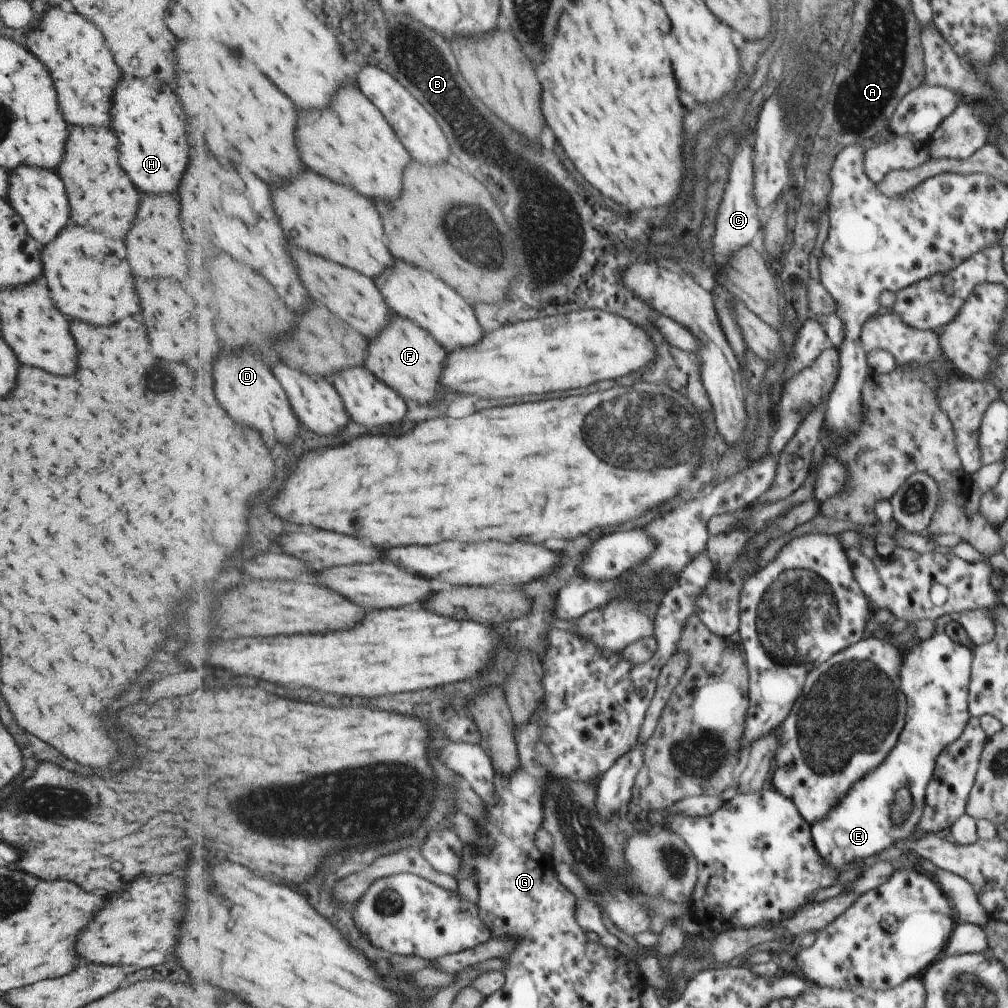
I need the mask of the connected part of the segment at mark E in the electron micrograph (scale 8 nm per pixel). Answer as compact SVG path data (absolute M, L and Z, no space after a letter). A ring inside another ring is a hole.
M967 609L951 614L941 615L934 620L934 634L919 644L912 646L903 655L901 671L898 672L901 680L902 693L906 696L906 724L897 738L897 742L885 759L875 767L873 771L865 775L858 783L855 783L847 796L837 805L831 814L818 823L812 825L811 833L814 843L826 863L835 871L847 868L847 866L864 864L877 856L887 846L892 846L895 840L905 840L913 834L913 828L917 828L923 808L924 788L933 774L935 759L950 742L957 738L969 717L969 684L973 677L973 653L967 646L951 640L951 636L945 632L945 626L957 624L965 632L969 642L976 648L989 643L994 638L994 616L991 611L985 609ZM905 786L912 798L910 815L901 826L895 826L890 819L890 804L893 793L898 788Z

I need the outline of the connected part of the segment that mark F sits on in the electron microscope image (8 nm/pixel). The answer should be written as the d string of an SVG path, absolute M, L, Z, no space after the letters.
M395 314L395 320L391 320L382 334L369 340L368 344L365 366L379 380L394 388L407 402L413 399L427 404L435 400L449 352L427 330L413 320Z

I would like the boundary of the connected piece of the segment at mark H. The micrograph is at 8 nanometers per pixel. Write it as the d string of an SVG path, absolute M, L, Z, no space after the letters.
M121 78L119 84L115 84L113 88L109 116L111 116L111 128L119 142L119 166L135 184L135 188L151 194L173 192L177 188L177 180L185 170L189 154L189 146L185 140L185 116L173 90L167 84L159 84L159 80L143 82L139 78Z

